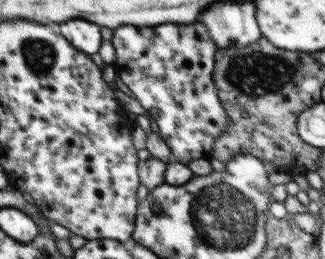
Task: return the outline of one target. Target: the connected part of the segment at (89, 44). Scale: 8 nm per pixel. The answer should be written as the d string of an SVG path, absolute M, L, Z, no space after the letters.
M72 19L61 23L59 30L77 50L88 55L95 54L102 45L99 25L87 19Z

